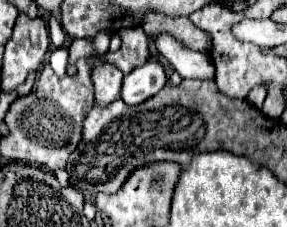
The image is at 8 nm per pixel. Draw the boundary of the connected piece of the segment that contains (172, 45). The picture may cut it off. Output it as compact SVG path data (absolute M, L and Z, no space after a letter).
M171 34L157 36L155 46L159 54L165 56L171 62L171 66L181 74L181 78L215 80L215 66L207 54L181 46Z

